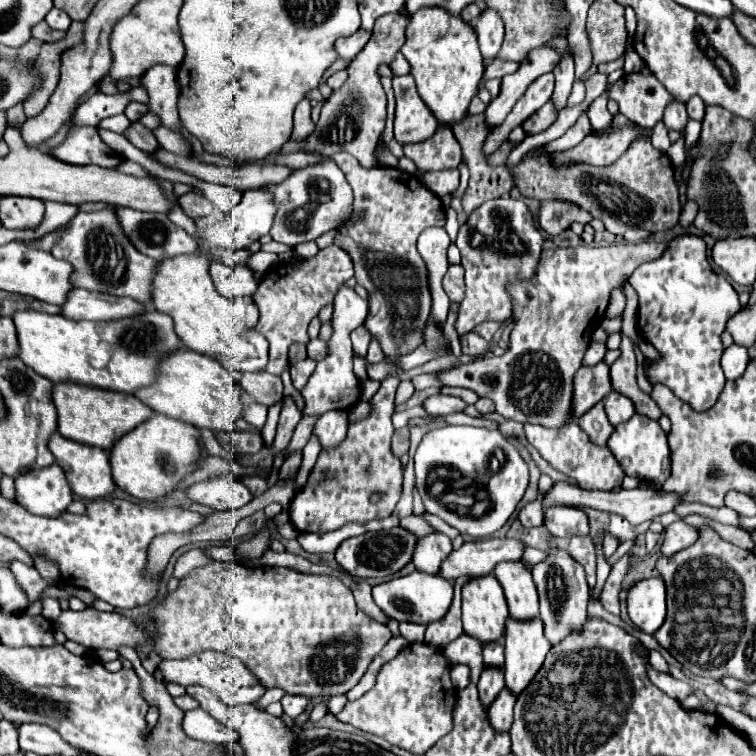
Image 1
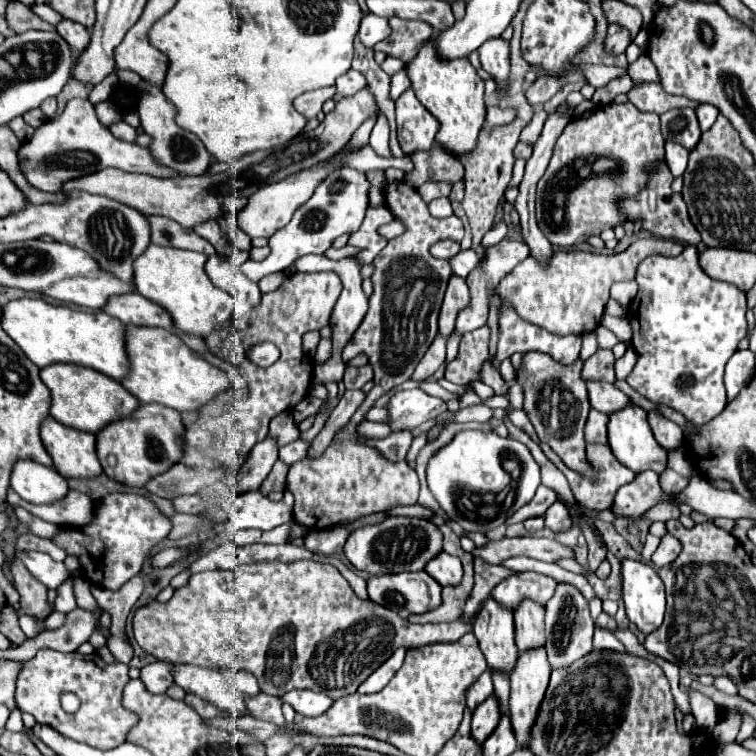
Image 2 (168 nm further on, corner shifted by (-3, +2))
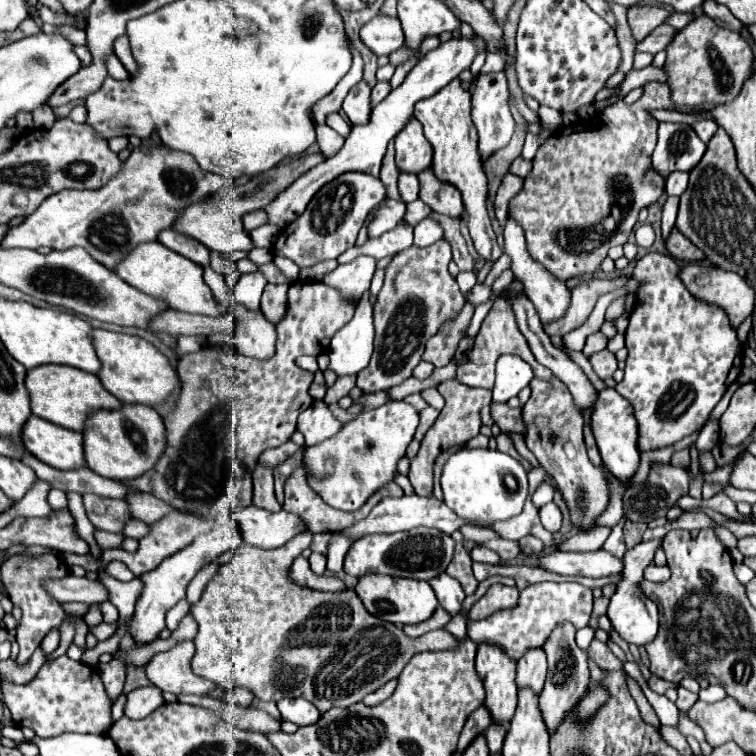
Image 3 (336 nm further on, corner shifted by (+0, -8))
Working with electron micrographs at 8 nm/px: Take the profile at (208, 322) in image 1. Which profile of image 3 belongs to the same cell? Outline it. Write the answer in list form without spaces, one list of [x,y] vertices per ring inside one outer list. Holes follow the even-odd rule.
[[[146,242],[136,246],[134,252],[130,252],[118,266],[116,274],[124,278],[130,286],[142,290],[144,294],[162,300],[168,308],[188,314],[204,314],[204,316],[220,316],[218,302],[212,296],[212,290],[202,280],[202,268],[198,264],[192,264],[188,258],[160,246],[160,242]]]

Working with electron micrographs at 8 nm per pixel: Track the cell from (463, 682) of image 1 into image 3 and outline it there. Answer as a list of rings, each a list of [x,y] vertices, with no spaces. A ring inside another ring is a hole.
[[[480,706],[476,712],[472,712],[472,716],[468,716],[464,730],[460,734],[460,742],[458,742],[458,752],[464,752],[464,748],[478,736],[482,734],[492,722],[492,716],[488,716],[488,708]]]

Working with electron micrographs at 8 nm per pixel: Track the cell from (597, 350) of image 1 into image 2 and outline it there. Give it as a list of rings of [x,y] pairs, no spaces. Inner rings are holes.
[[[603,326],[597,328],[597,340],[599,340],[599,346],[601,346],[601,348],[613,348],[613,346],[619,342],[617,336],[615,336],[611,330],[603,328]]]

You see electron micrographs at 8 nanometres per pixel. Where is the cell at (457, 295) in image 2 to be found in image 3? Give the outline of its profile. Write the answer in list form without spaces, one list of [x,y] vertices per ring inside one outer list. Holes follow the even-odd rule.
[[[466,302],[464,308],[460,310],[460,316],[456,320],[452,320],[452,324],[444,324],[444,328],[440,328],[440,332],[428,340],[422,360],[432,362],[436,368],[446,366],[452,360],[452,356],[458,348],[458,342],[466,334],[472,314],[474,314],[474,304]]]

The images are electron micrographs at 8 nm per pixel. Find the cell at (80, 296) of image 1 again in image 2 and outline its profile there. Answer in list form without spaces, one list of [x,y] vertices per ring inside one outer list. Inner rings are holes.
[[[139,292],[115,296],[107,302],[103,308],[113,318],[121,320],[123,324],[135,324],[135,326],[159,326],[165,330],[173,328],[171,314],[159,306],[157,302],[147,300]]]

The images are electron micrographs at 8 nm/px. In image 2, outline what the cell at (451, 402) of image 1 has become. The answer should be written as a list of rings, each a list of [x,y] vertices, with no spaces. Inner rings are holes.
[[[401,390],[391,396],[387,404],[389,412],[389,428],[391,432],[401,430],[413,430],[415,426],[443,414],[447,410],[445,402],[441,398],[431,398],[423,394],[423,390]]]

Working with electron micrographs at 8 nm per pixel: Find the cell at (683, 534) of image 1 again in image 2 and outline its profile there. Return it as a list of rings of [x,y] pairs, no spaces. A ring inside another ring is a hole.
[[[667,534],[667,536],[661,540],[659,548],[655,550],[651,562],[653,562],[657,568],[663,568],[663,566],[671,564],[677,556],[679,556],[679,542],[675,542],[675,538],[671,538],[671,534]]]

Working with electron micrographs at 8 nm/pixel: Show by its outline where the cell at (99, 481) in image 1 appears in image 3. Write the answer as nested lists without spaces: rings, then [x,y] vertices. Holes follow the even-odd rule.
[[[38,416],[24,424],[24,446],[44,464],[58,470],[78,470],[86,464],[80,432],[56,426]]]

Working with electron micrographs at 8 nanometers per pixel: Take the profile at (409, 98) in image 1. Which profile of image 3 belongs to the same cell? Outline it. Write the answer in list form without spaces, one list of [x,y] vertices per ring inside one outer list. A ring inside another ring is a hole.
[[[412,116],[404,130],[396,134],[396,166],[400,172],[418,174],[432,162],[432,148],[420,128],[420,122]]]

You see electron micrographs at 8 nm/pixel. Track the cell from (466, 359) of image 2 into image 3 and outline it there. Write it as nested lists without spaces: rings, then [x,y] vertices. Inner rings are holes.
[[[446,380],[438,386],[438,392],[444,396],[446,406],[442,408],[438,420],[434,422],[434,426],[426,432],[426,436],[420,442],[420,450],[416,454],[416,458],[410,464],[410,472],[408,478],[414,486],[414,492],[420,496],[430,496],[432,492],[432,468],[434,468],[434,460],[440,452],[456,446],[456,444],[466,444],[468,440],[472,440],[474,436],[480,434],[480,408],[490,404],[492,400],[492,390],[484,390],[484,388],[472,388],[466,386],[462,382],[454,380]]]

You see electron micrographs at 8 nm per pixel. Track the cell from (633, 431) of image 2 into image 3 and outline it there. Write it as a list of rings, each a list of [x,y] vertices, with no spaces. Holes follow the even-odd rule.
[[[606,388],[600,392],[596,408],[592,410],[592,432],[600,448],[604,466],[620,480],[628,480],[628,476],[634,476],[640,466],[640,448],[636,444],[638,440],[636,418],[628,400],[624,400],[624,396],[620,396],[614,388]]]

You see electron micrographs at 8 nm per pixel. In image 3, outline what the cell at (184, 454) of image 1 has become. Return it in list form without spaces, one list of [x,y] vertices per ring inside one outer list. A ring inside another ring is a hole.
[[[124,404],[118,412],[94,412],[84,428],[86,466],[98,476],[112,480],[134,480],[152,470],[166,448],[166,426],[154,408]]]

